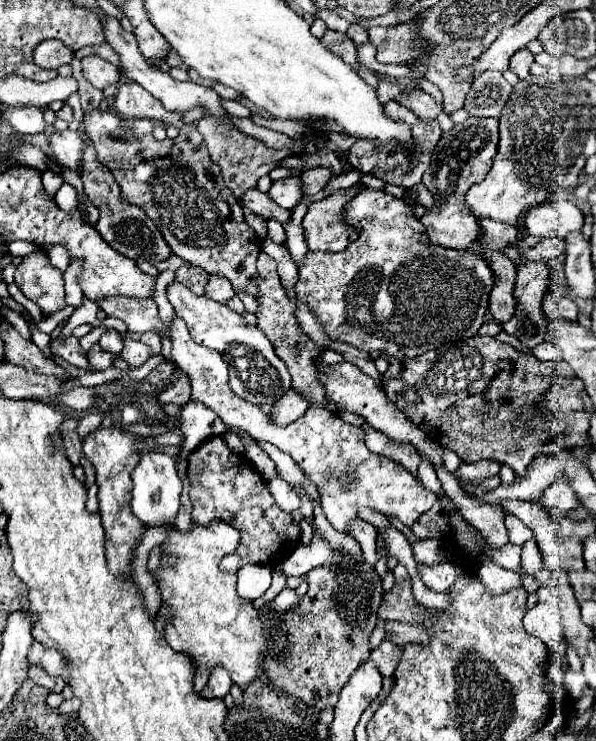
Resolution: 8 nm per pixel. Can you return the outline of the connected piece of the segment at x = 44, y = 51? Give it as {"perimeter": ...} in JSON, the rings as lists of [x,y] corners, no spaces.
{"perimeter":[[[47,39],[35,47],[33,61],[43,69],[59,69],[73,61],[73,49],[59,39]]]}

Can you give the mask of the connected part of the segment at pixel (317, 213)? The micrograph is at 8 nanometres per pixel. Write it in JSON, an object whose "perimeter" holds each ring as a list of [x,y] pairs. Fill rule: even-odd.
{"perimeter":[[[357,183],[351,189],[339,189],[327,199],[317,201],[309,207],[303,219],[303,229],[311,251],[343,251],[347,247],[347,241],[359,235],[359,231],[355,231],[355,227],[343,219],[343,207],[347,205],[347,199],[359,191],[359,187],[363,185]]]}

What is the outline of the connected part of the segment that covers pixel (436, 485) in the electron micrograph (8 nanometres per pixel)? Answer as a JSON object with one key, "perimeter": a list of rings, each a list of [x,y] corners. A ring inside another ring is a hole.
{"perimeter":[[[421,457],[421,463],[419,463],[419,475],[417,475],[417,477],[421,479],[421,483],[423,483],[429,491],[441,493],[441,483],[439,483],[439,479],[437,479],[437,475],[435,475],[435,469],[433,469],[431,463],[427,463],[427,459],[423,459],[423,457]]]}

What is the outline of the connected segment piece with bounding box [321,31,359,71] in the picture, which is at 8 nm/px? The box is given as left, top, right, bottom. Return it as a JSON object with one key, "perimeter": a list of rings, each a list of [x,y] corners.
{"perimeter":[[[327,31],[321,39],[321,43],[335,55],[339,55],[347,65],[351,65],[355,71],[359,69],[359,63],[357,63],[357,49],[355,49],[355,43],[345,35],[345,33],[339,33],[339,31]]]}

